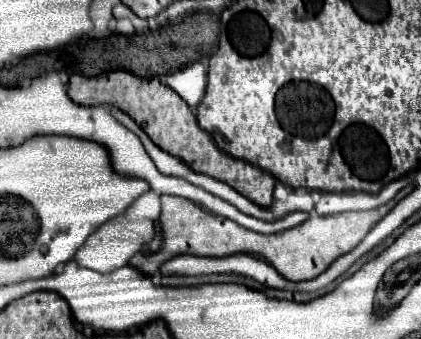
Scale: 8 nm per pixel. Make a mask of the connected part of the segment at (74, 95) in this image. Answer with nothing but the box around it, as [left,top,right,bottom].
[67,71,275,207]

